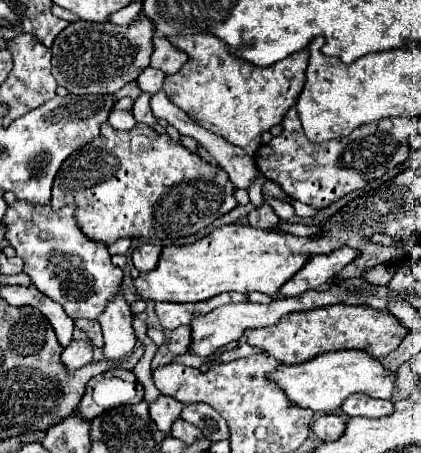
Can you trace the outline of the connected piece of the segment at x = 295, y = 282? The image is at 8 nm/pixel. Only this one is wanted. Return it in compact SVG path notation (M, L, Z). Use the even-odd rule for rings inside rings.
M341 246L341 248L333 250L331 254L313 256L313 258L309 258L309 262L305 262L305 266L289 282L285 282L281 286L279 292L289 298L289 296L299 296L307 290L313 290L313 288L325 284L327 280L335 278L335 274L339 274L359 254L361 254L361 250Z

